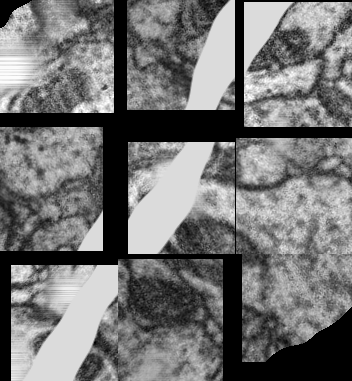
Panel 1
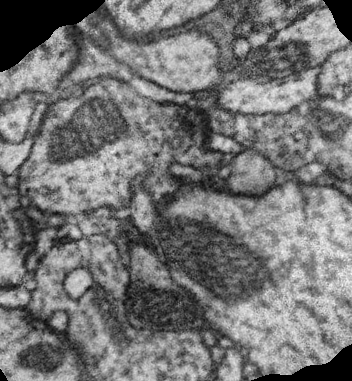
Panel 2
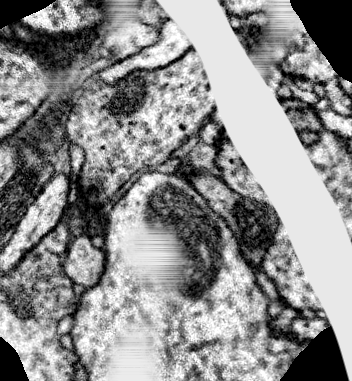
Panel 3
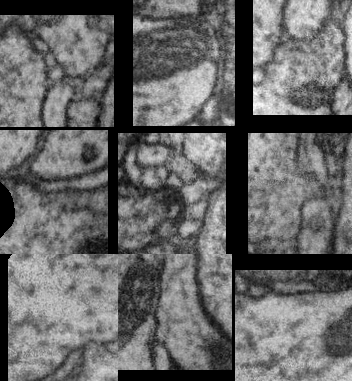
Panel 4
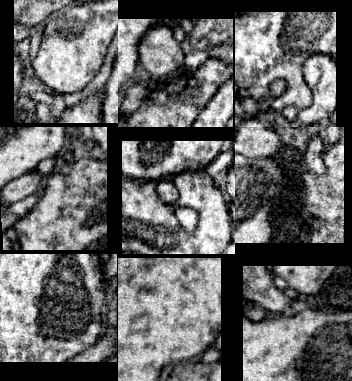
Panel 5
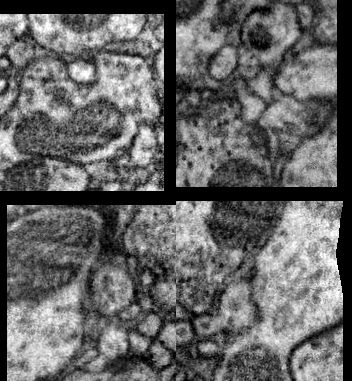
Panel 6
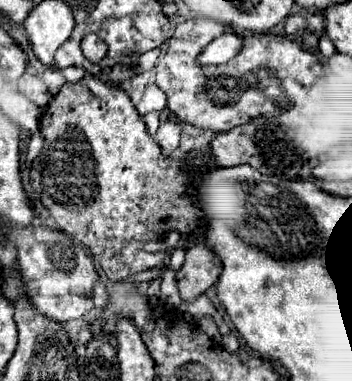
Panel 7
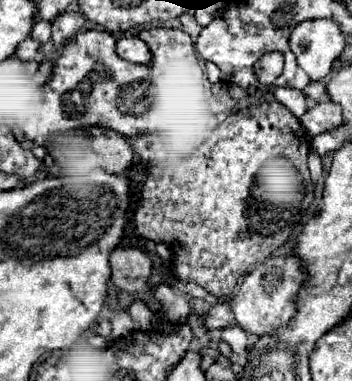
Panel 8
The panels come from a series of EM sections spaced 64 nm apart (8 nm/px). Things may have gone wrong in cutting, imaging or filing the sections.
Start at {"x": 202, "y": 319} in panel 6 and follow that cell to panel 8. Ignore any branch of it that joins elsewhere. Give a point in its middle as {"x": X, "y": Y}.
{"x": 266, "y": 301}

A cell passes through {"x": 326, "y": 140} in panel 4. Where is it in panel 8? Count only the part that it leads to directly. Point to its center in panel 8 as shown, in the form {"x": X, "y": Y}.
{"x": 324, "y": 117}

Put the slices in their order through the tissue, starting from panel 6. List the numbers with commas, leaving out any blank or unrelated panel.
6, 8, 7, 5, 2, 1, 3, 4

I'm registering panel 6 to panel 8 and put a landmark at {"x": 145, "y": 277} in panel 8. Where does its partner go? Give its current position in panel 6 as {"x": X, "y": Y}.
{"x": 135, "y": 300}

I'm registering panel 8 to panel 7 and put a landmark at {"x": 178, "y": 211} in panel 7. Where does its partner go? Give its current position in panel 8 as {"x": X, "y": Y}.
{"x": 165, "y": 219}

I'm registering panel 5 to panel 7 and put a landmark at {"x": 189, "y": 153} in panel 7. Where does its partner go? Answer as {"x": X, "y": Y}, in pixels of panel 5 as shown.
{"x": 290, "y": 155}

